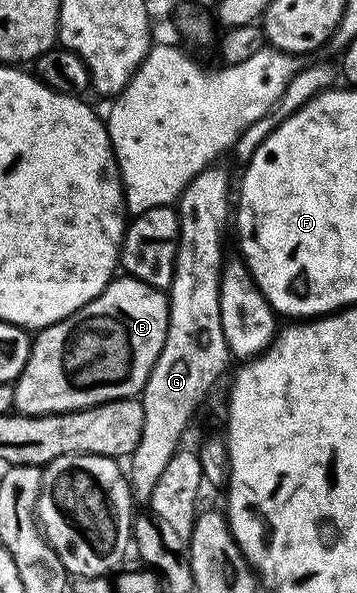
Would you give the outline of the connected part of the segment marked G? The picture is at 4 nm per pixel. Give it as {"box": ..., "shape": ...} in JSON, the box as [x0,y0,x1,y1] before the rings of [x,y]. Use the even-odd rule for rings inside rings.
{"box":[126,165,234,504],"shape":[[[223,165],[208,166],[190,184],[186,184],[180,193],[178,213],[180,215],[180,235],[178,236],[178,252],[174,264],[172,284],[168,287],[168,331],[166,344],[162,344],[162,352],[146,380],[143,390],[138,397],[142,404],[142,440],[138,440],[138,448],[126,462],[126,477],[128,488],[137,503],[148,504],[151,493],[158,483],[162,472],[176,452],[181,449],[180,441],[200,406],[200,401],[212,390],[212,385],[224,374],[228,366],[230,351],[226,336],[222,330],[222,316],[219,314],[220,274],[224,270],[226,254],[224,254],[224,229],[230,226],[230,202],[228,193],[233,193],[234,186],[228,183],[228,174]]]}

